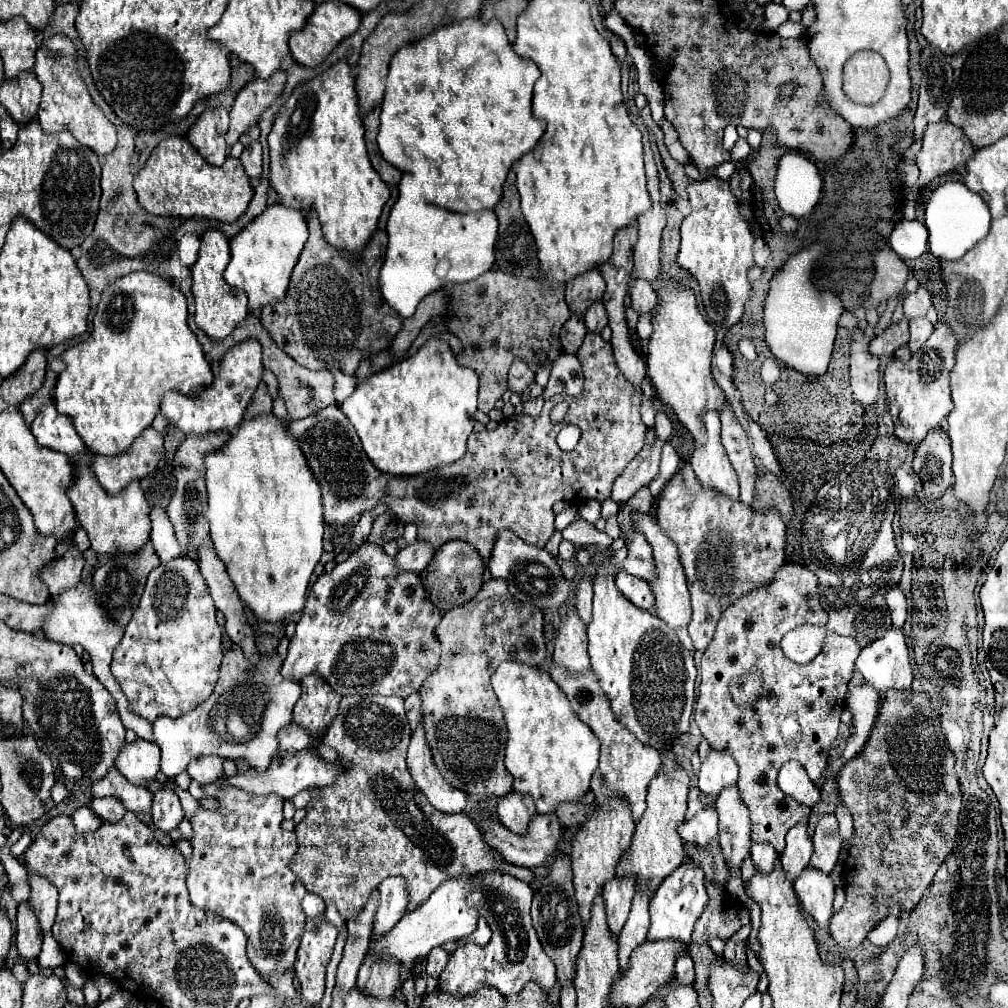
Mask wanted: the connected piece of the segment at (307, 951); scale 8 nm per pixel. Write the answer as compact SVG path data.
M323 915L309 917L305 923L303 939L297 949L295 975L299 977L299 993L309 1005L319 1005L325 993L325 967L337 939L337 927Z

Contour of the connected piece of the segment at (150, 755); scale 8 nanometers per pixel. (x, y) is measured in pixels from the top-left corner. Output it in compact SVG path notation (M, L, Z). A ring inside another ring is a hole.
M137 737L133 743L125 743L115 759L115 767L129 779L129 783L147 785L159 771L159 759L157 745Z

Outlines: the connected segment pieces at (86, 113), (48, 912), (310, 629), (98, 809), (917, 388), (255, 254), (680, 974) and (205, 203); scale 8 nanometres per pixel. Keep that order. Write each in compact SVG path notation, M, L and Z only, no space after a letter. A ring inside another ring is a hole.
M55 33L43 39L41 49L37 49L35 53L35 67L33 67L37 79L43 85L43 97L39 103L37 119L47 133L57 133L63 127L69 127L81 145L93 149L97 155L107 155L117 145L115 125L93 103L75 63L77 63L77 49L69 37Z
M27 871L27 875L29 875L29 885L31 885L29 899L33 903L33 909L37 911L39 925L43 931L51 931L51 925L57 913L57 889L47 877L35 871Z
M361 545L349 555L347 561L337 563L329 573L319 575L307 597L297 631L289 643L283 661L283 675L301 681L309 673L319 673L337 693L379 693L409 697L417 693L421 683L437 669L441 657L441 643L435 627L443 613L435 609L425 597L421 577L411 571L399 571L395 557L389 557L381 545Z
M93 797L91 809L97 817L101 817L105 823L115 823L125 815L125 805L117 801L117 797Z
M937 325L925 345L911 355L909 361L893 357L885 367L885 389L887 389L887 407L895 423L895 435L907 443L919 443L925 439L929 429L945 427L947 415L953 409L949 395L949 371L955 361L957 339L949 325Z
M271 205L231 239L231 261L223 277L229 285L243 289L249 297L249 309L257 311L263 305L285 297L289 275L299 253L303 251L305 241L307 225L301 211L283 205Z
M683 951L683 953L677 953L677 955L679 955L677 961L675 961L675 975L677 975L677 980L686 985L693 985L695 981L695 971L694 963L691 961L689 953Z
M181 135L163 139L153 151L149 161L141 167L133 181L141 207L153 215L181 215L181 217L207 217L225 223L235 221L245 213L253 187L237 157L227 157L227 165L213 167L205 157Z

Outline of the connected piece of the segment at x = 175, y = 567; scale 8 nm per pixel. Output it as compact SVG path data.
M175 557L165 565L155 567L149 573L145 591L141 595L139 607L135 609L121 643L115 647L111 673L119 681L123 693L129 699L131 711L149 723L157 717L181 717L199 703L203 703L219 679L219 667L223 661L221 645L221 627L215 619L215 605L205 585L205 579L199 573L197 561L191 557Z

